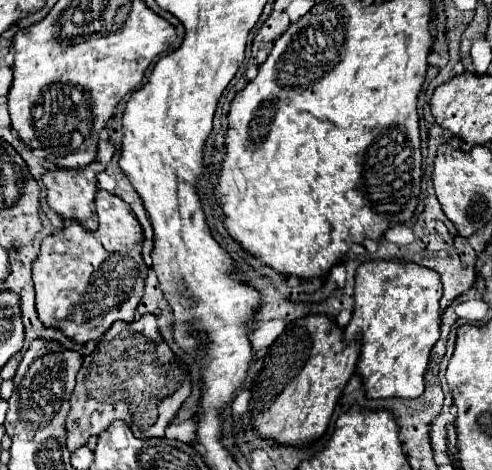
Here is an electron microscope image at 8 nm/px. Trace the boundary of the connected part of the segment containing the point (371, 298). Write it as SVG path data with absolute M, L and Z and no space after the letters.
M366 262L358 266L354 314L344 330L346 342L360 338L358 374L368 398L412 400L424 392L424 372L432 346L440 338L440 276L424 266L404 262Z

